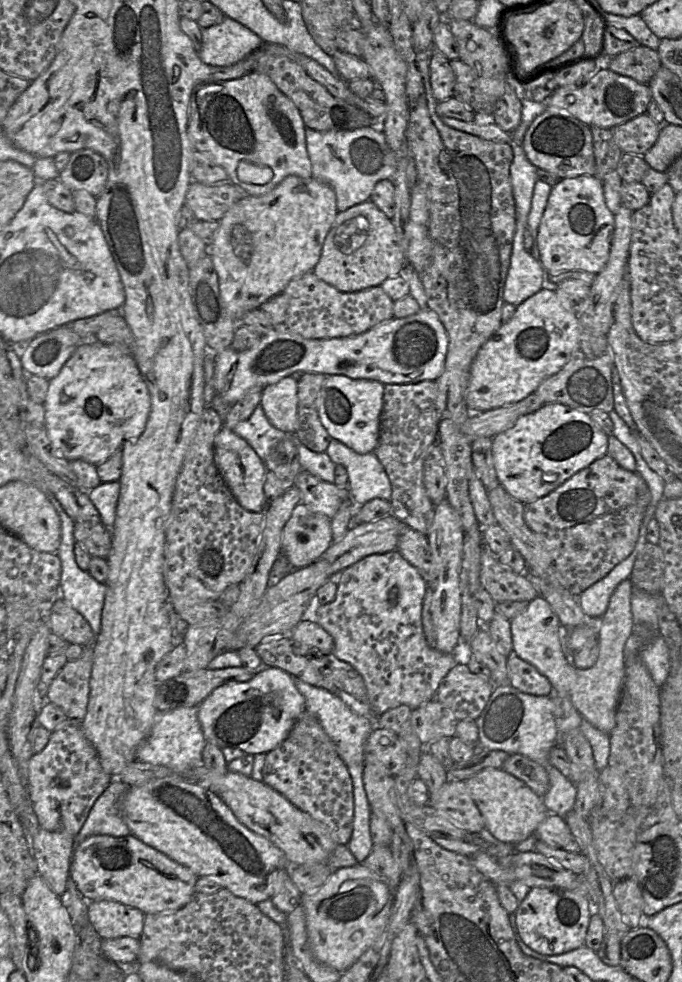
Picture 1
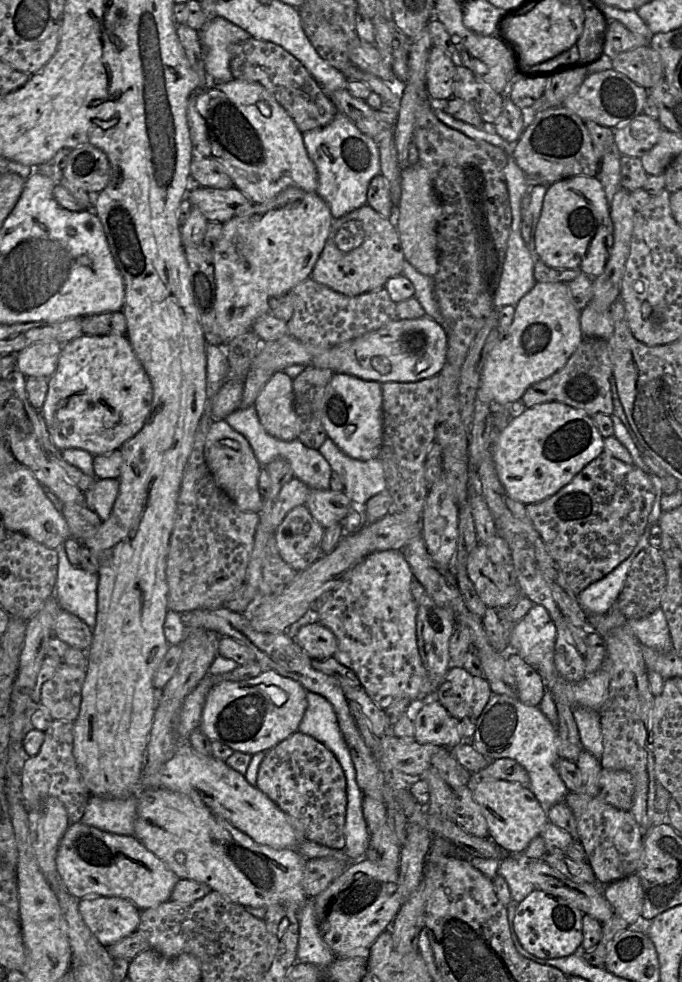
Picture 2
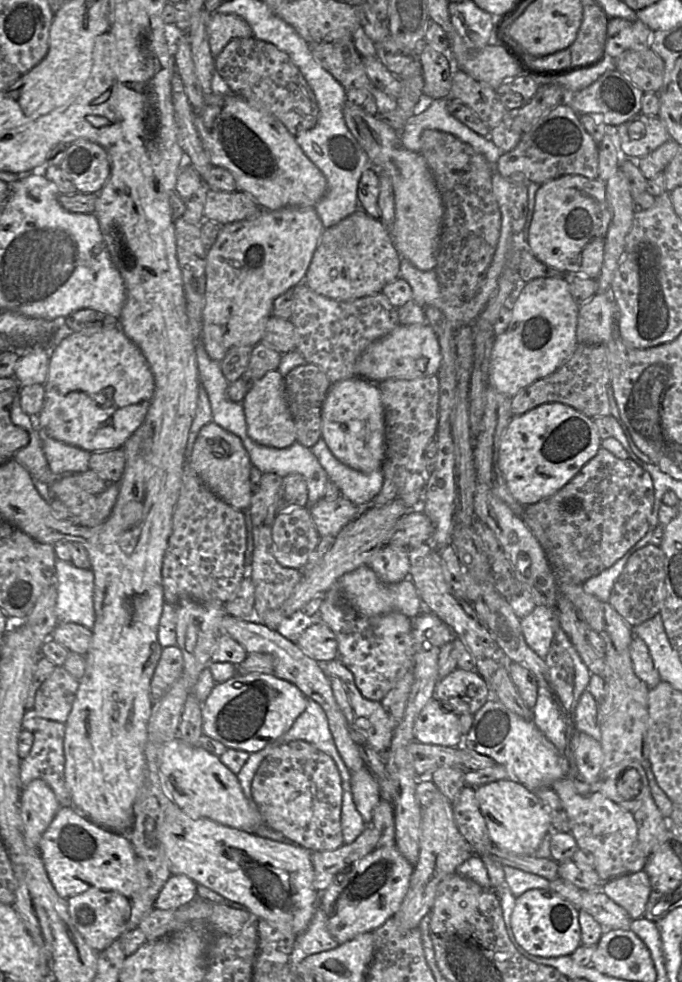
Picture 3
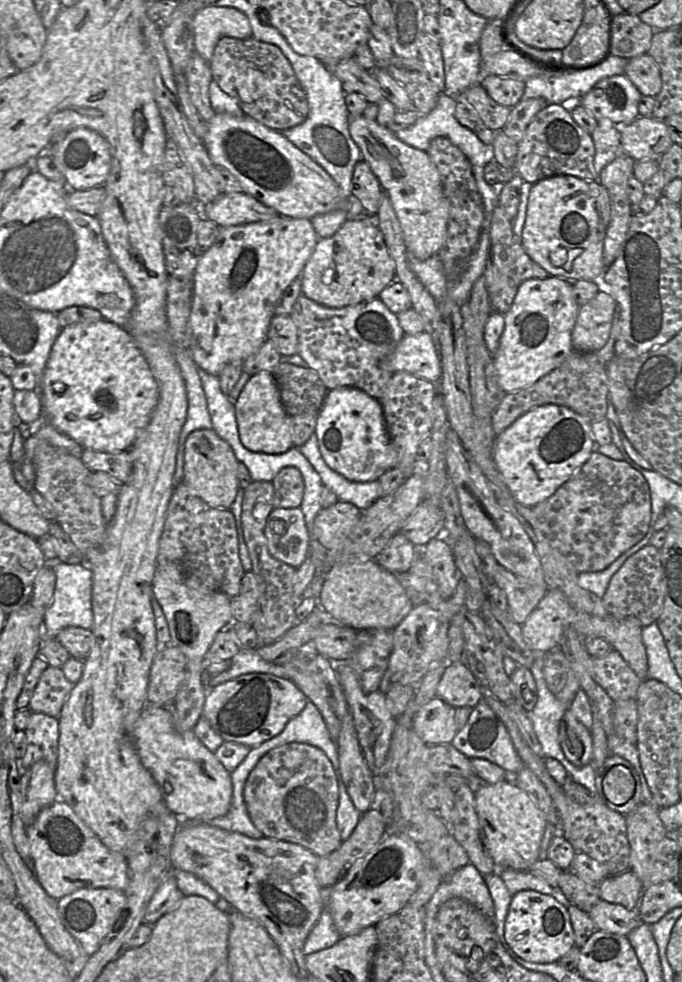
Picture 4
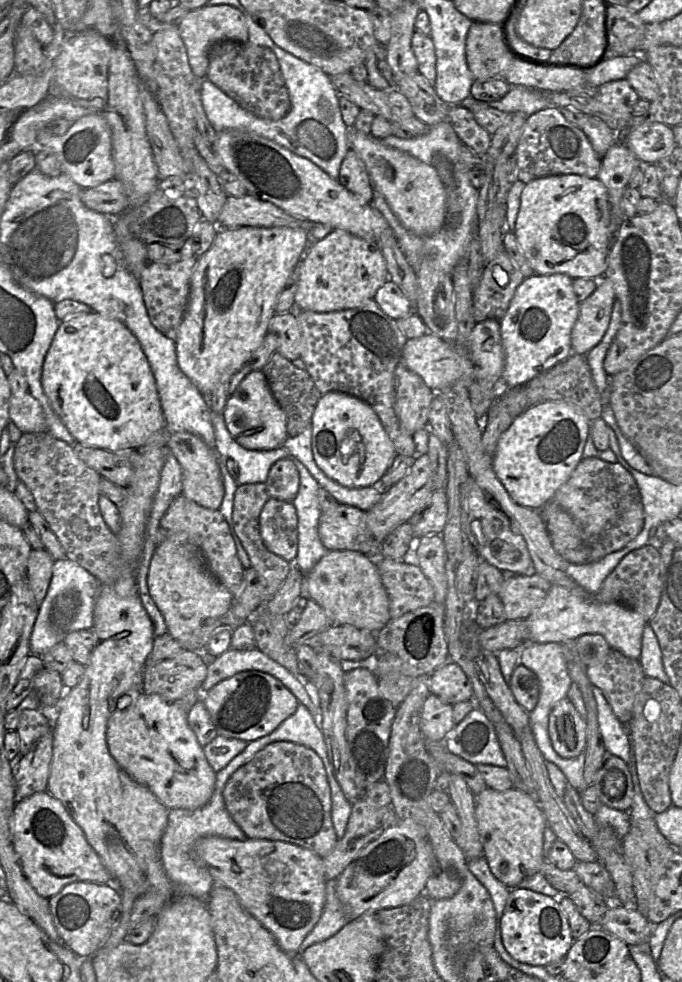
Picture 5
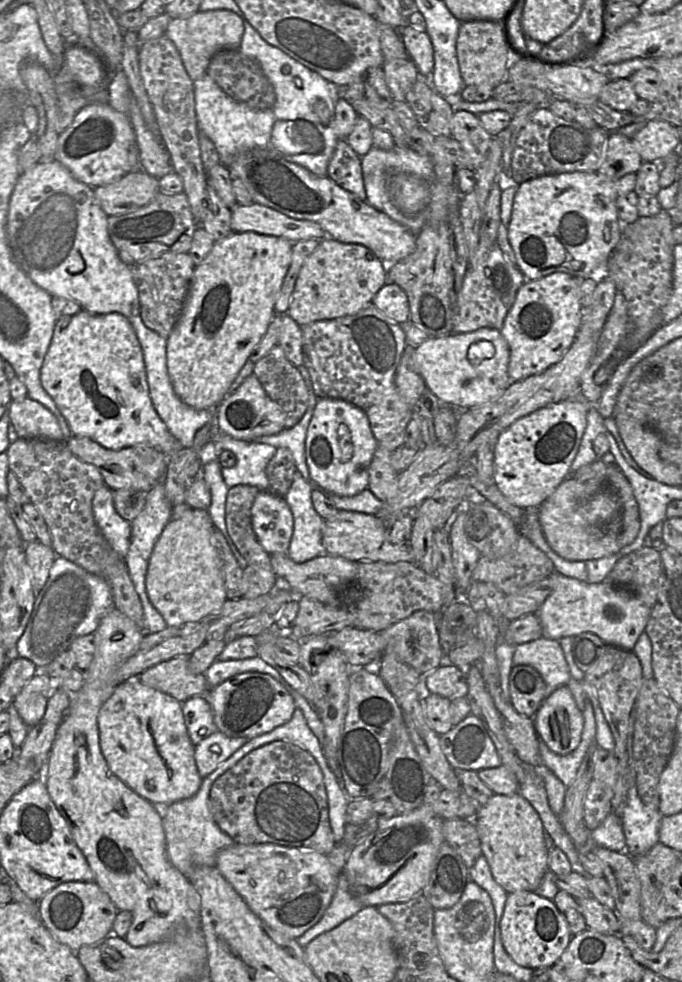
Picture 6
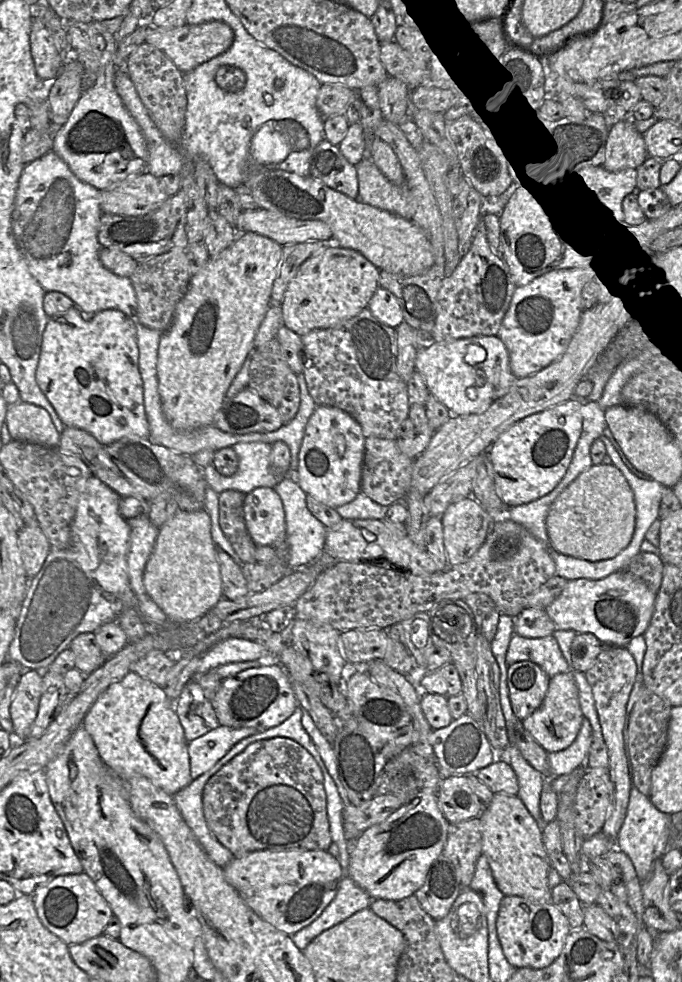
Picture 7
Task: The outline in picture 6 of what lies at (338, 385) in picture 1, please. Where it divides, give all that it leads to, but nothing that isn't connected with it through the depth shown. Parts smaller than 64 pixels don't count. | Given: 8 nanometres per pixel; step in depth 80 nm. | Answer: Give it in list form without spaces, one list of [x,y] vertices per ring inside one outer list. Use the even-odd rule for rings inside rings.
[[[318,398],[305,441],[310,479],[317,487],[339,496],[353,496],[368,488],[369,466],[378,445],[361,408],[342,399]]]

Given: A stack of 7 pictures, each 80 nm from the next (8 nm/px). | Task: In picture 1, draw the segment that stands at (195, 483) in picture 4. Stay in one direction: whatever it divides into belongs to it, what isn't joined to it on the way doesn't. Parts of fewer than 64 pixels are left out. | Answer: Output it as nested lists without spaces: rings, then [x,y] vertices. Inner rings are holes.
[[[223,426],[215,437],[214,460],[217,469],[237,502],[250,512],[264,512],[267,500],[264,482],[267,473],[265,462],[245,439]]]

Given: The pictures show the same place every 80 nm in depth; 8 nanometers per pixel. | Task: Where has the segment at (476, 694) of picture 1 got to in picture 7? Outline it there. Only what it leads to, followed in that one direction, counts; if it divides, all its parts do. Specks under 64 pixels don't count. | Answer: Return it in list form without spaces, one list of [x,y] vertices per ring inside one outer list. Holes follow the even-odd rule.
[[[452,662],[426,672],[420,685],[423,691],[445,697],[462,693],[462,681],[457,668]]]

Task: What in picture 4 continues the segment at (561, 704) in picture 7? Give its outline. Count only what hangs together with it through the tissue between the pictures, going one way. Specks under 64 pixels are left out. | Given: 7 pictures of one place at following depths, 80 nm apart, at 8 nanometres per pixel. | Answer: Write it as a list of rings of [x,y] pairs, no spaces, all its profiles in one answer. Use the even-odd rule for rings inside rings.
[[[566,710],[559,724],[559,743],[565,757],[575,766],[588,765],[592,758],[590,729]]]

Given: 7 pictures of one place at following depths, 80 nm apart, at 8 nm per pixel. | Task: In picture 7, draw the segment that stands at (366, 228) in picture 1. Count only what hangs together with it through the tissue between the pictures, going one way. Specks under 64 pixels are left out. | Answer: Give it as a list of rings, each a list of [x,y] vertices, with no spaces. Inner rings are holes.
[[[334,244],[309,257],[299,267],[289,283],[282,306],[283,325],[303,337],[317,329],[337,326],[369,307],[369,302],[380,287],[380,270],[360,252]]]

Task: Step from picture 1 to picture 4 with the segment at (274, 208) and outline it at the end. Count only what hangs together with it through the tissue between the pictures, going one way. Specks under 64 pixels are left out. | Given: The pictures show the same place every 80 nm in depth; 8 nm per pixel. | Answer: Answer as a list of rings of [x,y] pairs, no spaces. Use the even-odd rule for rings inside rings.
[[[278,215],[268,220],[220,227],[208,250],[200,256],[193,279],[189,319],[190,349],[200,369],[218,375],[232,361],[245,361],[267,340],[275,306],[284,290],[299,278],[319,238],[311,219]]]

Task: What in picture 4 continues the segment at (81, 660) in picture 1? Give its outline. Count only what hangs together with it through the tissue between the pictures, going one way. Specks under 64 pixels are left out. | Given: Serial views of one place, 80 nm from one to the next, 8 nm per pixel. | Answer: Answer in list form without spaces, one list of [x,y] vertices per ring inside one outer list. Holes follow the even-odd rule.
[[[49,666],[42,673],[27,709],[58,719],[73,686],[61,668]]]

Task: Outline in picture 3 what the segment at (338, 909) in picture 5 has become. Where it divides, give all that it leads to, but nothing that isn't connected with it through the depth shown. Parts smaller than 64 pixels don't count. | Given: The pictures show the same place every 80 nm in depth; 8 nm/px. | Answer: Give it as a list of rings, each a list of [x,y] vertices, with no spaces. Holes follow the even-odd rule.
[[[320,895],[313,917],[308,927],[296,939],[291,965],[300,962],[306,956],[334,949],[339,944],[329,933],[327,918],[320,906]]]

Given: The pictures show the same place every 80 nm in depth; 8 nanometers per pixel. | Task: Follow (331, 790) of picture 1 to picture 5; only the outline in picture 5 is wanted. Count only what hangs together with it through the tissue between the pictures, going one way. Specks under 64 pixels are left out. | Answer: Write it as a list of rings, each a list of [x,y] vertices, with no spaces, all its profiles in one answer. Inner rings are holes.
[[[277,741],[240,766],[223,788],[225,807],[248,839],[283,841],[325,857],[336,845],[331,791],[322,760],[312,749]]]

